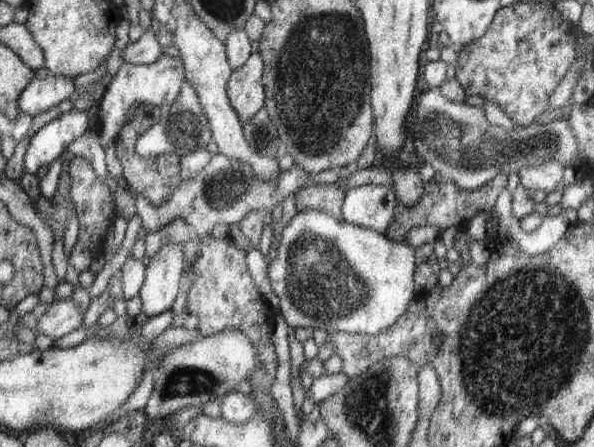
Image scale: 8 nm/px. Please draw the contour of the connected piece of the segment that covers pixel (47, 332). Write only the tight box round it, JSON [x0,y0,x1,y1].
[37,299,85,341]

